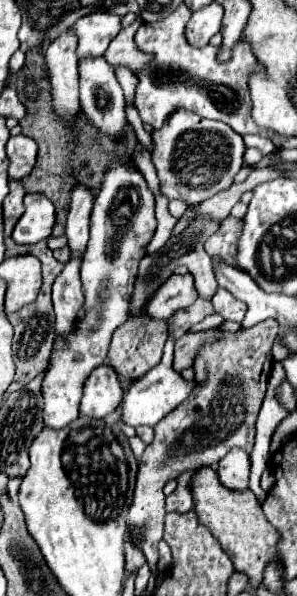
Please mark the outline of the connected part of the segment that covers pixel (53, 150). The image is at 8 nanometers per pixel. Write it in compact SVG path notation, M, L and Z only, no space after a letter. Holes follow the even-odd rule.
M29 51L25 67L17 75L17 92L23 105L27 107L27 115L19 121L19 125L23 125L21 127L23 135L35 139L37 145L39 145L37 163L33 167L33 173L29 173L29 177L23 179L23 185L25 185L27 193L43 193L53 201L55 213L57 213L57 221L55 221L55 227L53 227L53 237L59 237L59 235L65 233L65 219L67 219L67 213L69 213L69 191L71 191L73 181L79 179L81 183L91 187L93 193L97 195L107 163L117 153L121 155L123 151L127 151L131 155L133 147L135 147L135 135L133 135L133 129L129 125L127 131L125 131L123 143L117 145L111 137L107 137L107 135L99 133L95 127L91 127L83 115L73 123L73 131L65 129L63 123L57 121L57 117L55 117L53 109L51 109L51 93L49 93L49 81L47 81L47 73L45 71L47 69L45 69L43 51ZM27 83L37 85L39 99L29 101L23 95L23 87Z

